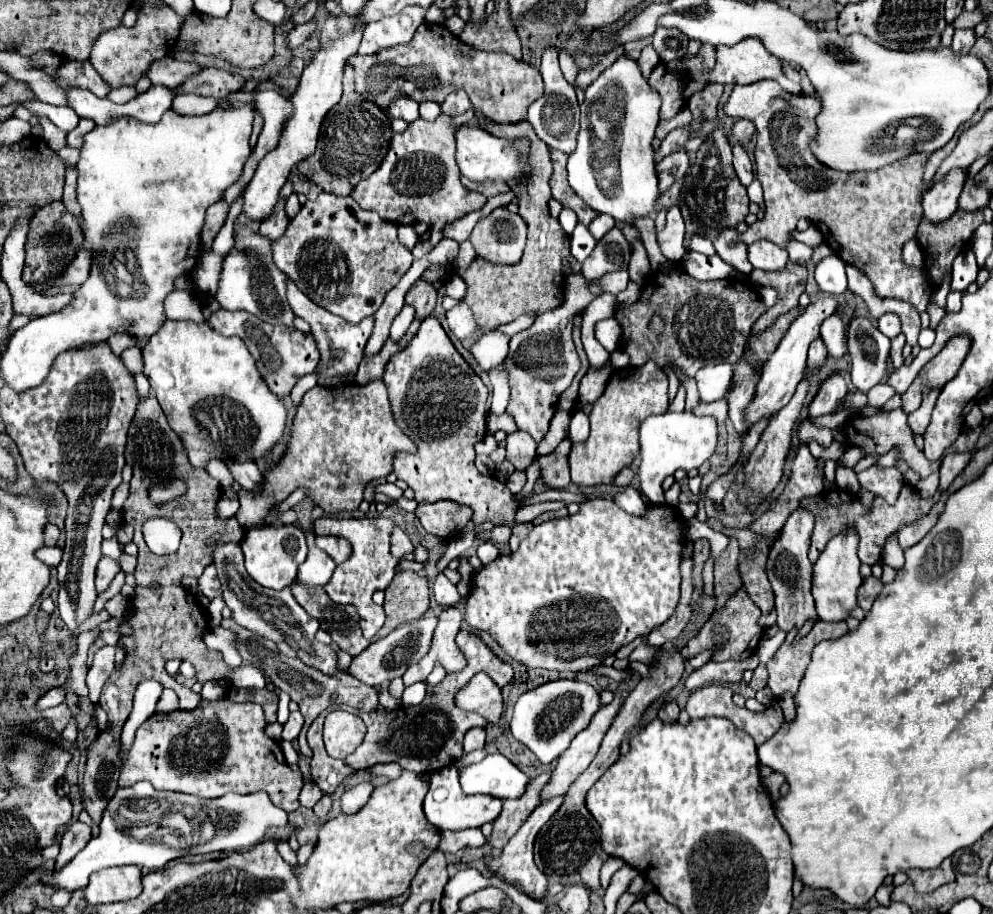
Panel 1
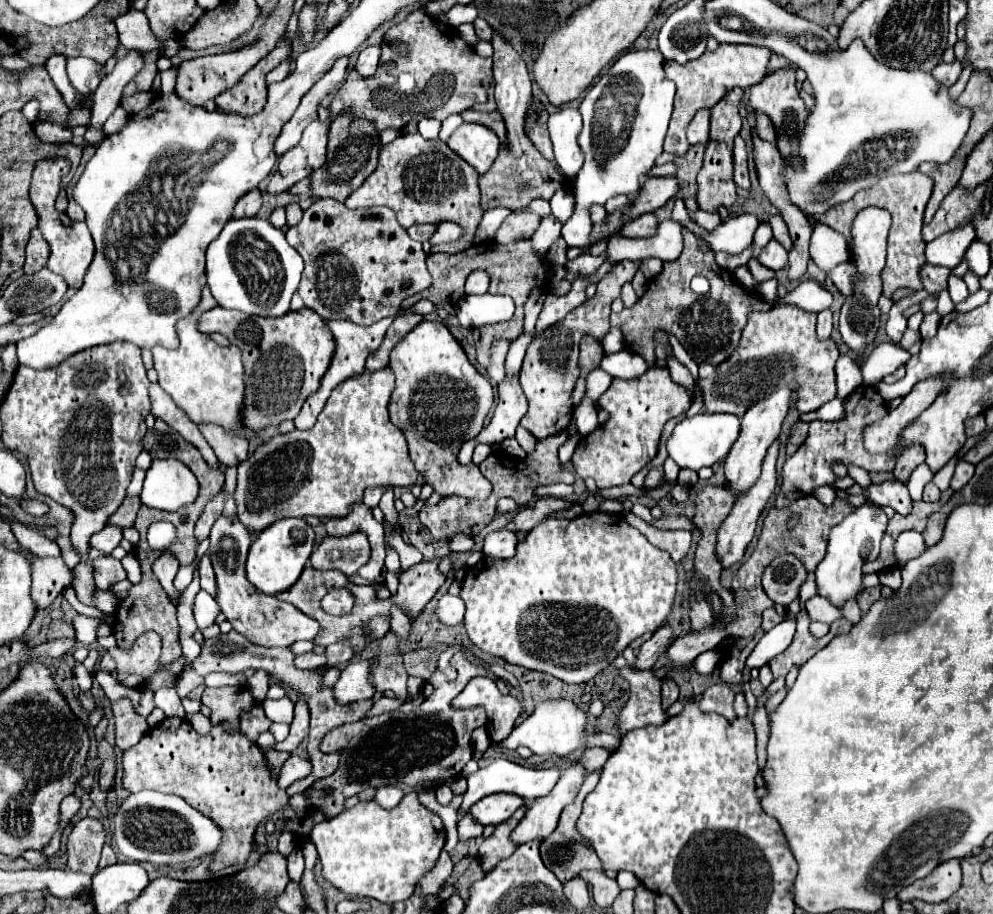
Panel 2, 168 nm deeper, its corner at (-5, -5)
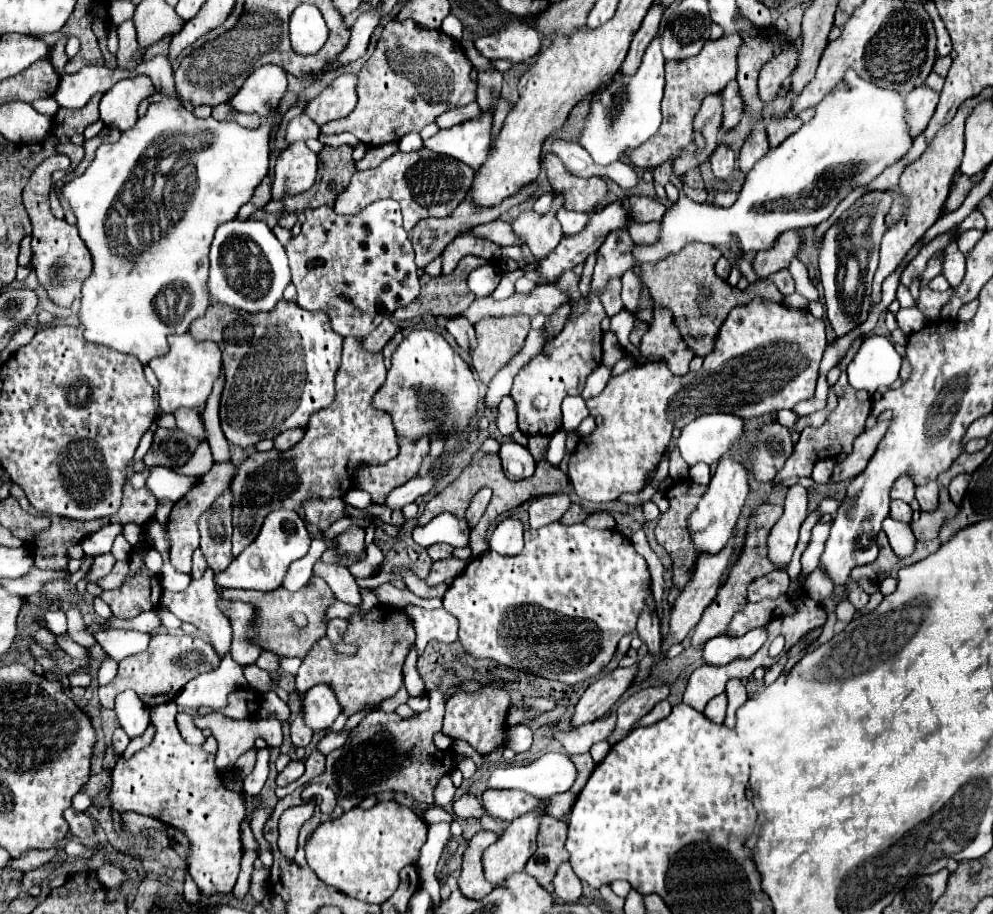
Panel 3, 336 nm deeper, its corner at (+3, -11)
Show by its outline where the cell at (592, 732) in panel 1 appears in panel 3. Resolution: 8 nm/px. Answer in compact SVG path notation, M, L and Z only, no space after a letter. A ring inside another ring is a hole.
M537 809L517 817L507 825L503 835L491 847L487 847L483 853L483 867L493 887L497 887L503 877L521 871L529 857L535 853L539 823L543 815L545 811Z

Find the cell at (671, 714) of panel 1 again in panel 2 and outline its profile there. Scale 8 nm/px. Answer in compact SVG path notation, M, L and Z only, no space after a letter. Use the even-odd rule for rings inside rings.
M665 679L661 693L663 693L663 709L667 709L669 705L673 705L677 701L679 687L677 687L677 683L673 679Z

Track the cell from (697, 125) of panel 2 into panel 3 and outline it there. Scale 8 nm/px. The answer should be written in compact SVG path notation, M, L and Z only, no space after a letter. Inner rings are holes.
M709 95L695 119L693 119L693 131L701 133L703 139L707 141L707 145L711 145L711 149L717 145L719 141L719 123L721 123L721 107L719 107L719 97L717 95Z

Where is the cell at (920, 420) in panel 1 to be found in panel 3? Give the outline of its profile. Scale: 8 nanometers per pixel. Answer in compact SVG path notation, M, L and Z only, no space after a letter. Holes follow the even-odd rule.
M901 475L893 487L891 487L891 499L901 499L905 503L911 503L915 499L915 483L907 475Z

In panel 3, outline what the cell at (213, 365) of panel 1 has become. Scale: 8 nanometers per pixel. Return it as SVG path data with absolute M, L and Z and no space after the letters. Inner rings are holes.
M187 332L182 335L169 335L169 353L159 359L151 359L149 367L159 379L159 405L163 413L175 413L179 407L199 409L211 395L211 387L221 369L221 351L213 341L195 343Z

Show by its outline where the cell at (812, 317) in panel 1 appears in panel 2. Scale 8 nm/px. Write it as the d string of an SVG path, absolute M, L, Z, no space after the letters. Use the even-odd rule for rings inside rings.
M781 387L775 393L771 393L771 397L767 397L765 401L761 401L757 405L753 405L743 415L739 439L731 447L731 451L729 451L727 459L725 459L725 465L723 465L725 467L725 485L729 487L733 497L737 497L739 493L745 493L747 489L751 489L751 485L759 479L759 469L761 469L761 463L765 459L765 453L781 433L781 423L783 423L783 419L787 415L789 399L791 399L791 389Z

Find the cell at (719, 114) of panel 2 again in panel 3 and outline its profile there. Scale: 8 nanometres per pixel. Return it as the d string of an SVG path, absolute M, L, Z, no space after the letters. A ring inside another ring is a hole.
M737 83L727 85L719 93L719 99L721 99L721 107L723 107L721 131L729 131L729 129L733 129L739 123L739 119L743 115L743 105L741 105L741 99L739 99L739 87L737 87Z

